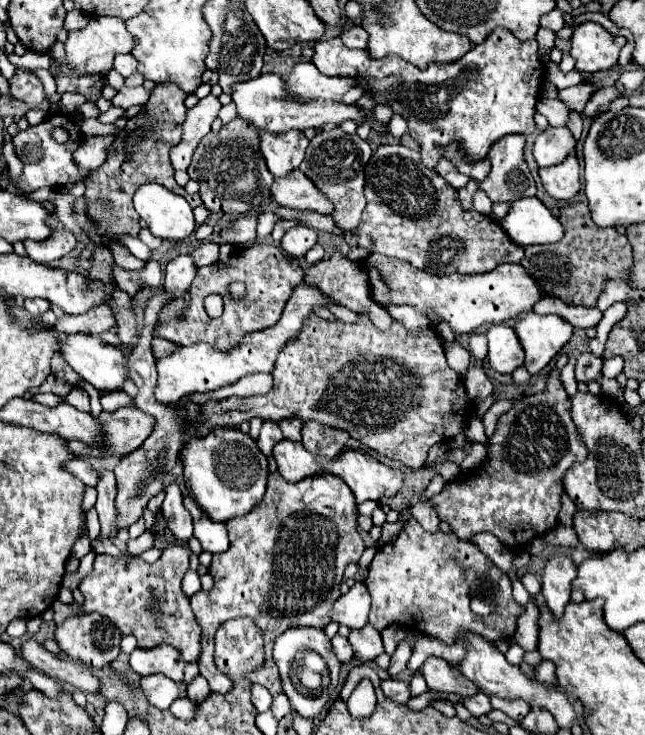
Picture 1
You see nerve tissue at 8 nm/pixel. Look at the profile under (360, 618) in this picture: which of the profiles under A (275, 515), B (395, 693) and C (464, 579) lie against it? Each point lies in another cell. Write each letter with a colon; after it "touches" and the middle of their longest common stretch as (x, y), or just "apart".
A: touches (332, 608)
B: apart
C: touches (370, 600)

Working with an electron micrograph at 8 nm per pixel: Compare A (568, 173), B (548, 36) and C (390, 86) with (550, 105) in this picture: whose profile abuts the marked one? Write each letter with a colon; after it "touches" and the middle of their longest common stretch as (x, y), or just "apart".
A: apart
B: apart
C: touches (535, 104)

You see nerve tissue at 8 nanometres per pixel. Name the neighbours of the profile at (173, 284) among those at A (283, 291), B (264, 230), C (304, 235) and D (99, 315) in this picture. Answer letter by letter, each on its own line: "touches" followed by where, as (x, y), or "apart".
A: touches (192, 280)
B: apart
C: apart
D: apart

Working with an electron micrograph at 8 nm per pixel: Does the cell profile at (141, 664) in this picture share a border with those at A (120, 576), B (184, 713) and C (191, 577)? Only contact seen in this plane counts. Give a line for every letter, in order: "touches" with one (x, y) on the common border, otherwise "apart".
A: touches (167, 644)
B: apart
C: apart

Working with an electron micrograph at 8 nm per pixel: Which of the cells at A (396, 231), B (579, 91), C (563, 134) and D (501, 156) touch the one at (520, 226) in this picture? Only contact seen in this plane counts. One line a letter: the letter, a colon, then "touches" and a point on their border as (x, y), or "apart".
A: touches (509, 237)
B: apart
C: apart
D: touches (522, 197)

